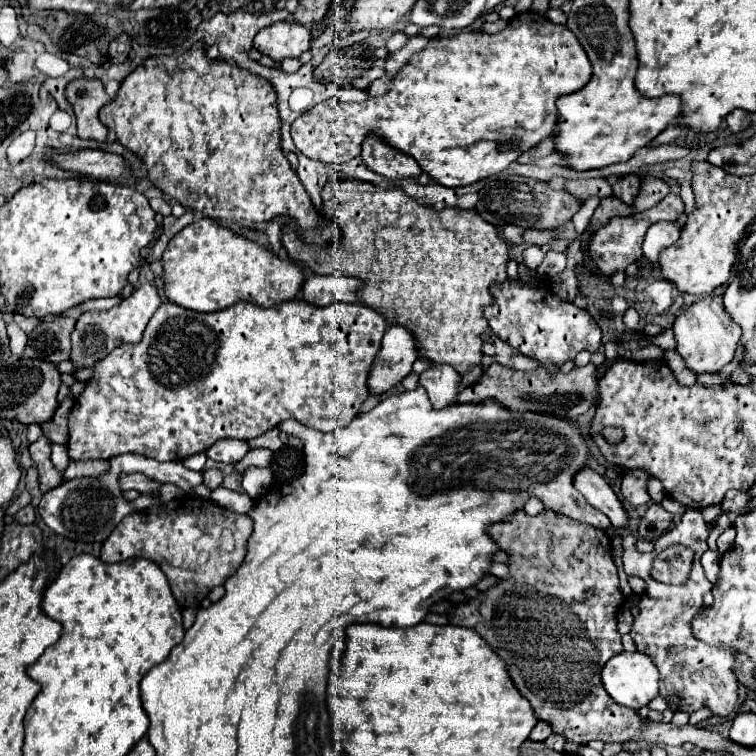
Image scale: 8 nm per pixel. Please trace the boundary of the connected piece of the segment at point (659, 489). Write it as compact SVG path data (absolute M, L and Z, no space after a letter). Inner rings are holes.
M651 476L651 479L649 479L647 490L649 491L651 499L656 503L661 503L662 500L667 496L661 481L653 476Z

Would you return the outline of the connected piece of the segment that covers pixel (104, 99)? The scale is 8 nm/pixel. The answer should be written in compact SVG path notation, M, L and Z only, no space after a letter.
M73 79L67 89L65 97L75 111L77 117L77 133L81 139L107 139L107 127L99 121L99 109L111 101L105 93L105 85L99 79Z

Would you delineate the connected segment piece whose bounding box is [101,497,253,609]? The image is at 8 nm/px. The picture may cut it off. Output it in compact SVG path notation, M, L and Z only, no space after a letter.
M193 497L191 505L185 505L183 499L175 499L175 501L167 503L167 507L165 505L159 505L159 507L151 505L151 507L147 507L147 511L135 511L135 513L127 515L113 529L113 533L105 539L105 543L101 547L101 561L103 563L119 563L129 557L151 559L167 575L177 603L183 609L197 607L197 605L201 605L201 601L207 597L207 593L215 585L223 585L225 579L231 577L231 573L235 573L235 569L243 563L245 547L247 547L247 539L249 539L251 531L253 531L253 521L247 515L233 513L229 509L217 507L215 503L203 501L197 497Z

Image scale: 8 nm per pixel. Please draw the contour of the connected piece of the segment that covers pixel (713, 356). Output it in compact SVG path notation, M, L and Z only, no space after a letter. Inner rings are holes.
M707 297L691 307L687 307L673 323L673 333L677 341L677 353L683 357L687 369L695 375L703 373L717 373L727 363L733 361L735 349L741 337L741 329L733 319L727 315L721 297Z

